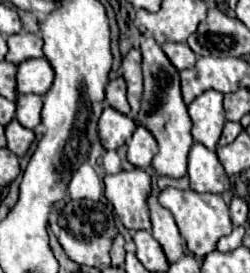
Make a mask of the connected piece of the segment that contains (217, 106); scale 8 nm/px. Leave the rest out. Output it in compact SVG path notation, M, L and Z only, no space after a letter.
M217 90L203 92L189 104L189 114L193 120L193 138L207 148L215 148L225 124L223 94Z

